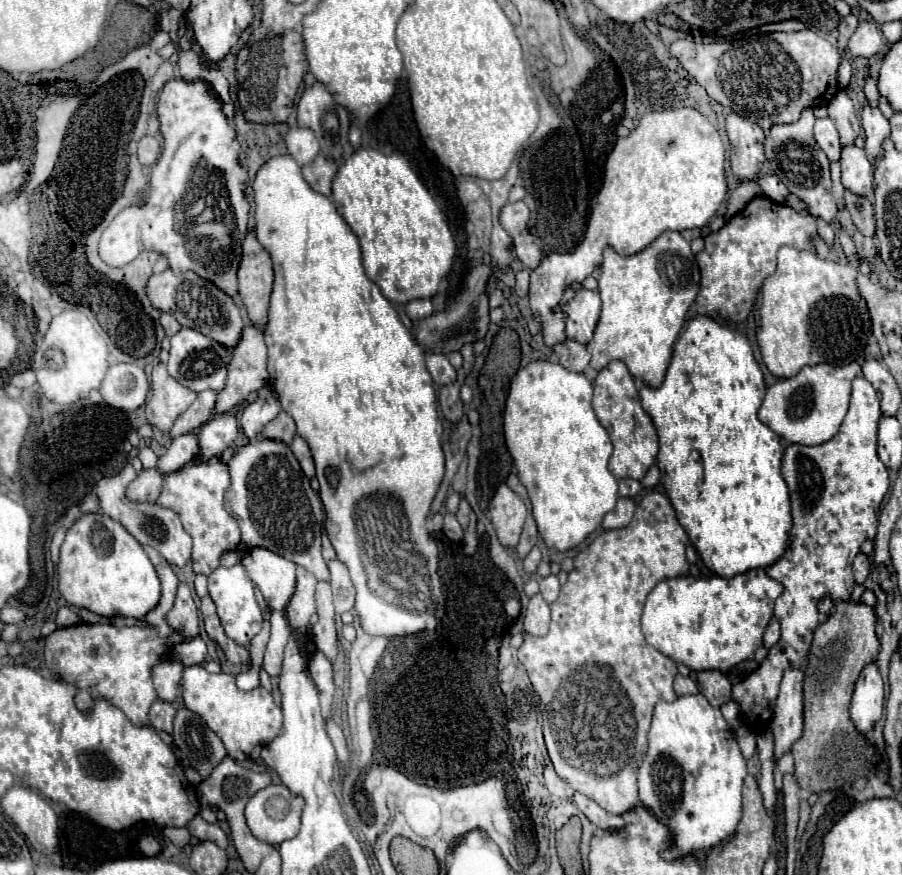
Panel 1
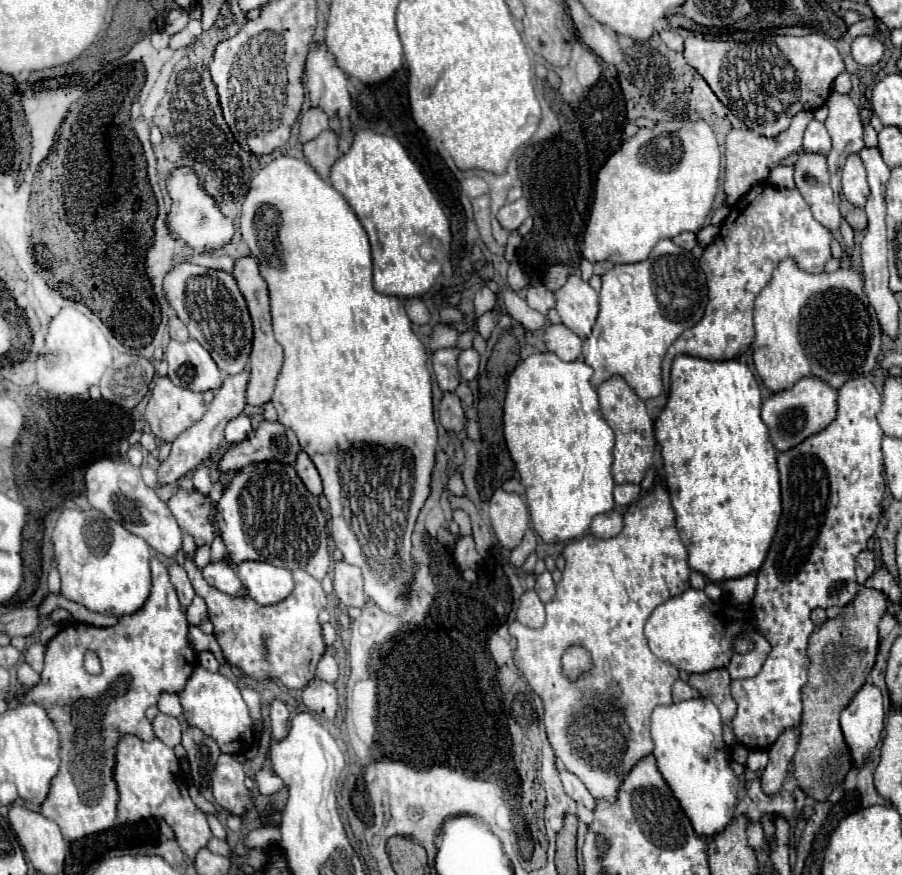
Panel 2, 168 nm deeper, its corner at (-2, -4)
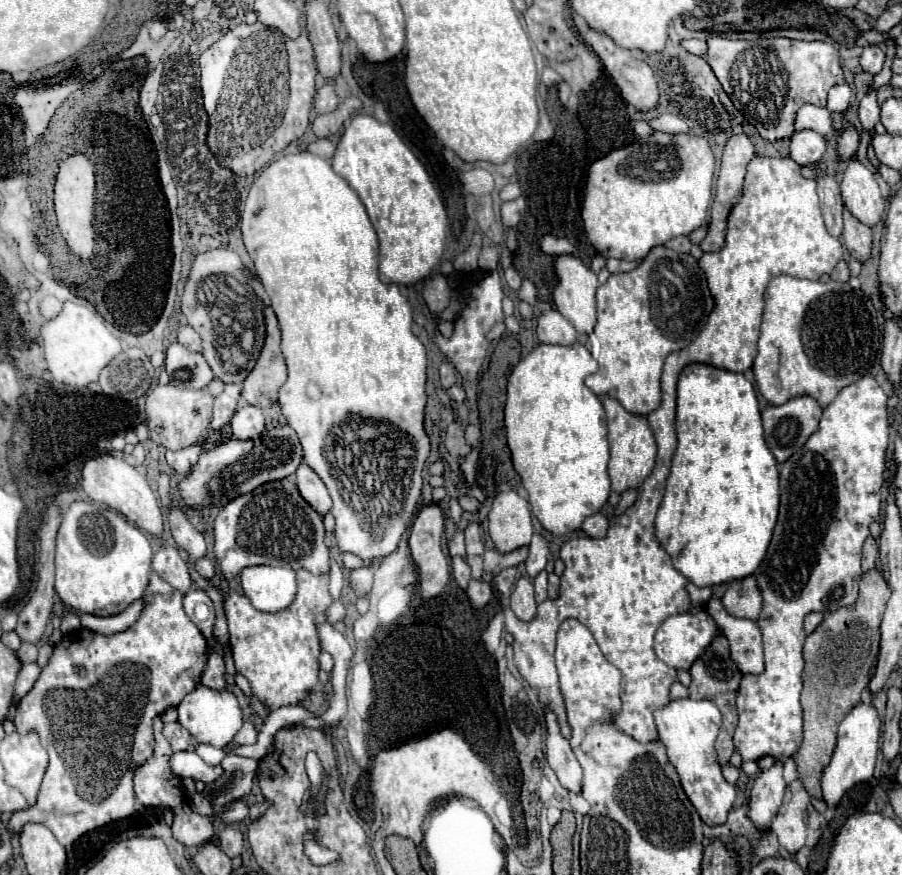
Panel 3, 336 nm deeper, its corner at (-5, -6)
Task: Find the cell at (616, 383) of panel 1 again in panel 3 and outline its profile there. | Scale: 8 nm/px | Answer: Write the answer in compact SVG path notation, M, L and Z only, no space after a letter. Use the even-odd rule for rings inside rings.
M603 395L601 403L607 413L607 427L609 427L609 445L611 445L611 461L609 461L609 477L611 477L611 489L615 493L623 493L627 489L639 487L653 471L657 445L653 431L647 423L645 415L629 413L615 397Z

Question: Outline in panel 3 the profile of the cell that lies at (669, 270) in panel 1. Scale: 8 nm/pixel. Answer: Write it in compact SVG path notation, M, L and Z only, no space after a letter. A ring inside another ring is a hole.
M653 247L649 255L629 273L617 273L597 289L597 325L587 337L587 349L599 363L597 375L589 375L585 385L597 395L615 397L627 411L649 415L661 405L661 367L665 357L689 345L707 323L713 311L713 299L707 287L705 273L691 255L675 253L667 247Z

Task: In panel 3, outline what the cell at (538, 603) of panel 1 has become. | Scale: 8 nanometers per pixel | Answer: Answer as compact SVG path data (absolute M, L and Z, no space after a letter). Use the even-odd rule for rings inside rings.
M521 577L515 585L515 591L511 593L511 611L521 621L533 621L537 617L537 603L535 603L535 591L529 579Z

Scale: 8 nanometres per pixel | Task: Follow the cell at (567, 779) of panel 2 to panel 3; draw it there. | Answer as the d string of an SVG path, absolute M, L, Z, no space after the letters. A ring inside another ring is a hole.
M551 711L545 713L547 719L547 763L555 771L559 783L569 789L571 793L581 793L581 781L583 781L583 769L579 761L575 759L569 741L559 733L557 717L553 717Z

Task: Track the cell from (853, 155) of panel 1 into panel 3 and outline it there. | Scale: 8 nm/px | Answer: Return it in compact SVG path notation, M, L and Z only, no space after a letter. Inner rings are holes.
M851 159L841 181L841 197L845 207L865 225L873 227L885 211L879 185L869 169Z

